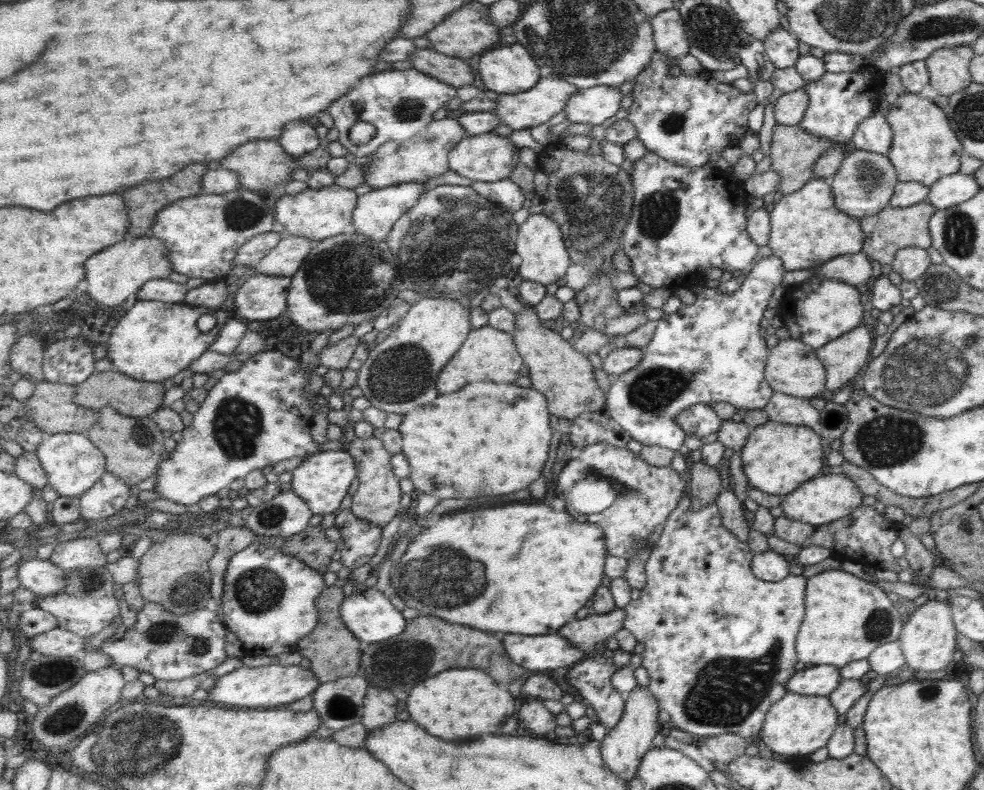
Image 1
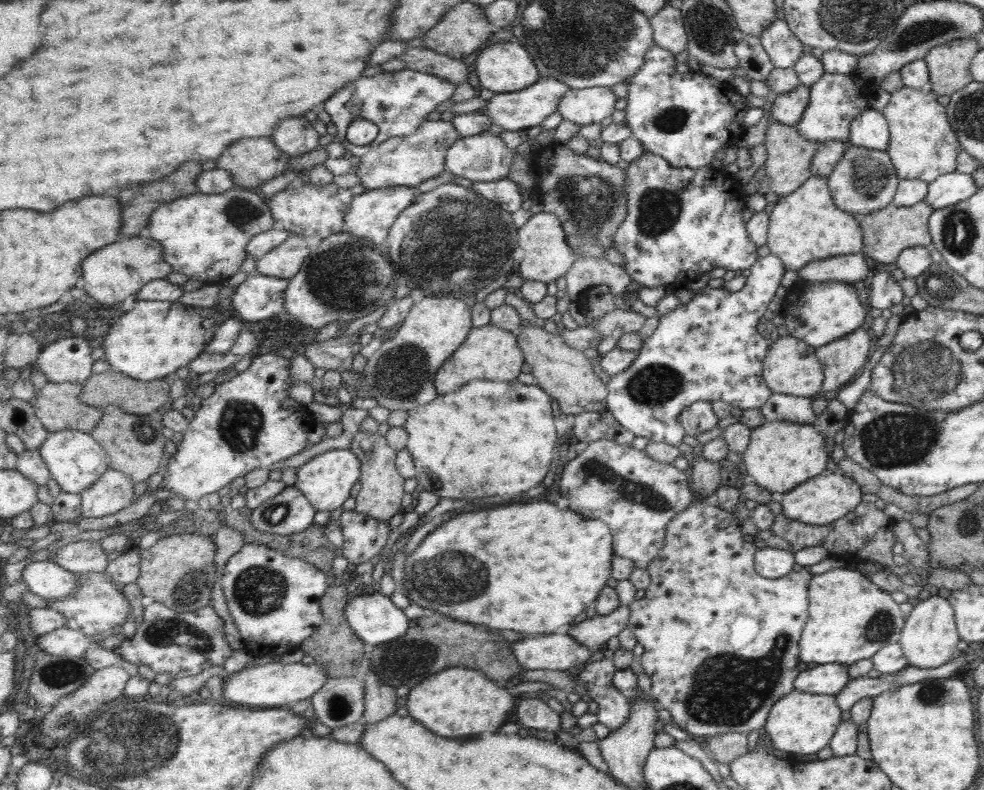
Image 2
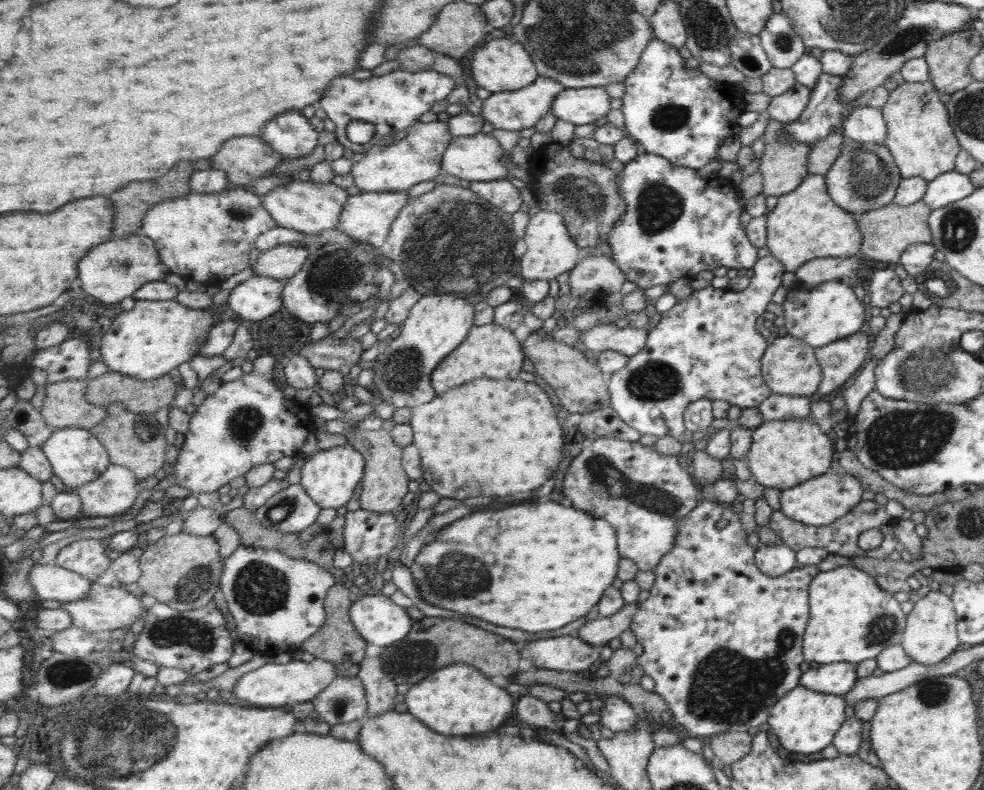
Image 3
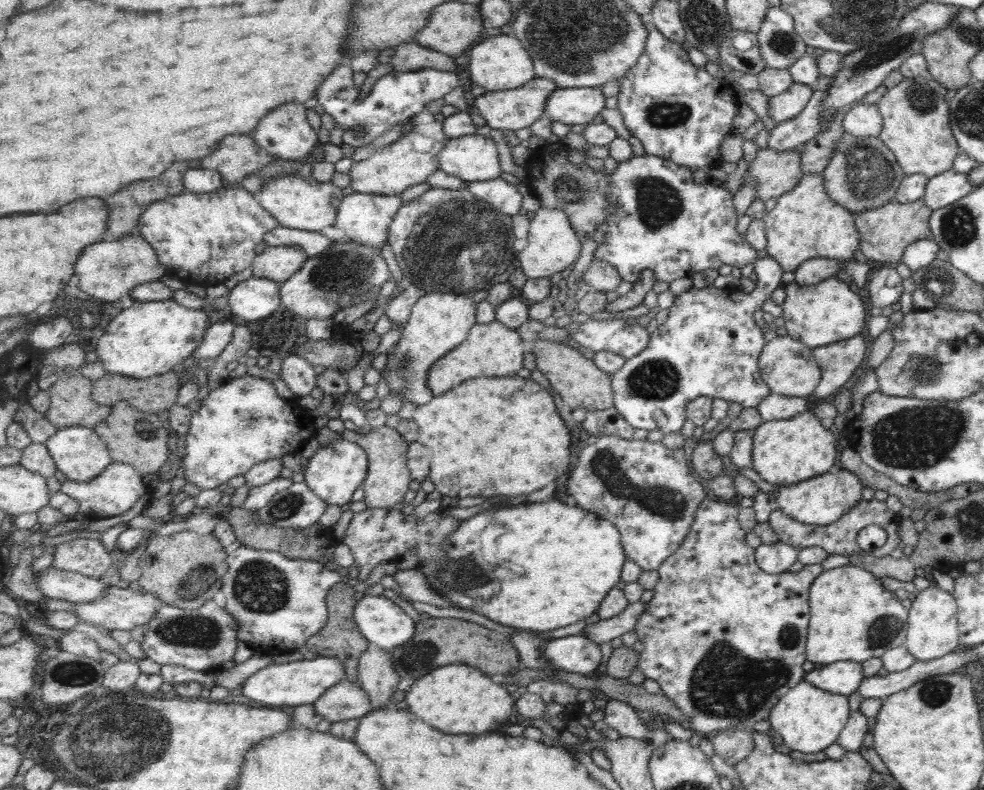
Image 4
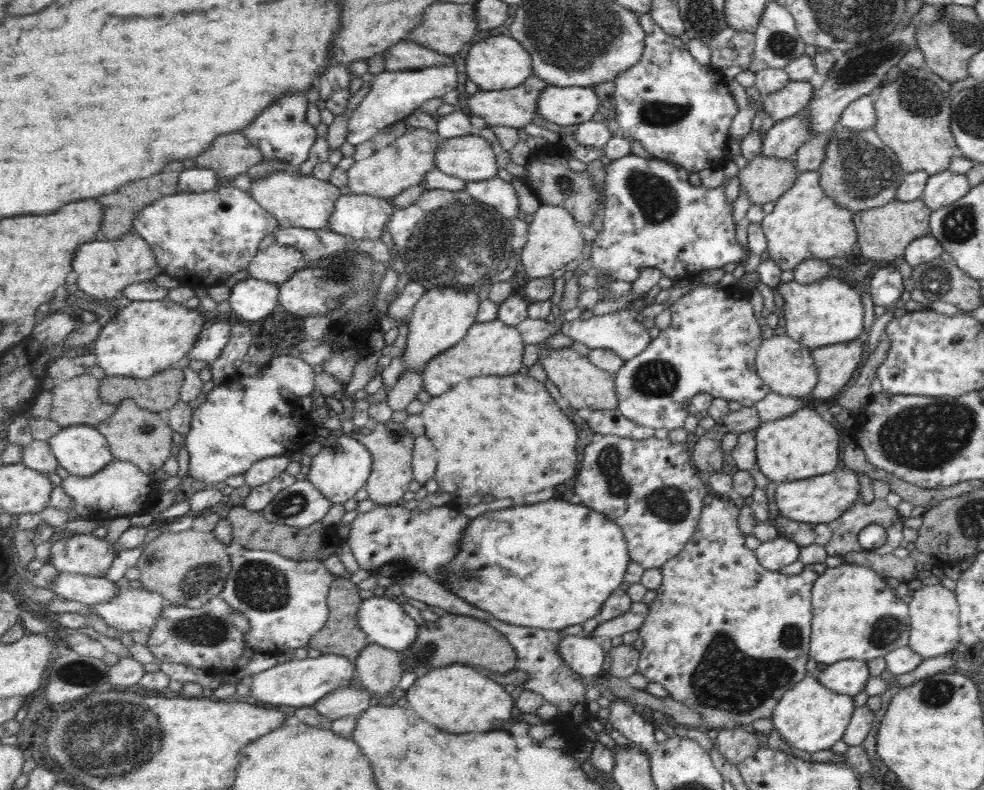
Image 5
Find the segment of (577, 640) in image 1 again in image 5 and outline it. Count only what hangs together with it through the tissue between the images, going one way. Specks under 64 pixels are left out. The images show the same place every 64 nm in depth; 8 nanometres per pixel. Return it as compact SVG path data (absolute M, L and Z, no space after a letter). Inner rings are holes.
M635 602L626 614L599 624L592 636L601 641L610 640L616 636L623 637L627 632L640 630L649 614L650 605L648 603Z

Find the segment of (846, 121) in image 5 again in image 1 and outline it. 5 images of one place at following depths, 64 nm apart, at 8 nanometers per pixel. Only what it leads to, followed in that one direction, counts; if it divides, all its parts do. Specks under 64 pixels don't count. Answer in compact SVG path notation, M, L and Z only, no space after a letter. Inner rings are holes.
M876 110L860 122L853 137L848 142L848 146L887 155L892 139L890 124L888 124L885 115Z

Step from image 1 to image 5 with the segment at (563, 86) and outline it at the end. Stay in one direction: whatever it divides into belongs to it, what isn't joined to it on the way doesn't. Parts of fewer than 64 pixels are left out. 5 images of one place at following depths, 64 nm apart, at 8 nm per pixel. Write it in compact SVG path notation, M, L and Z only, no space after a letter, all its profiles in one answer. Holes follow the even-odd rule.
M534 74L518 88L508 88L500 91L482 89L474 95L469 95L468 108L471 110L471 114L480 116L488 122L489 126L509 126L518 130L524 129L534 122L534 118L538 118L542 93L551 85L548 80Z

